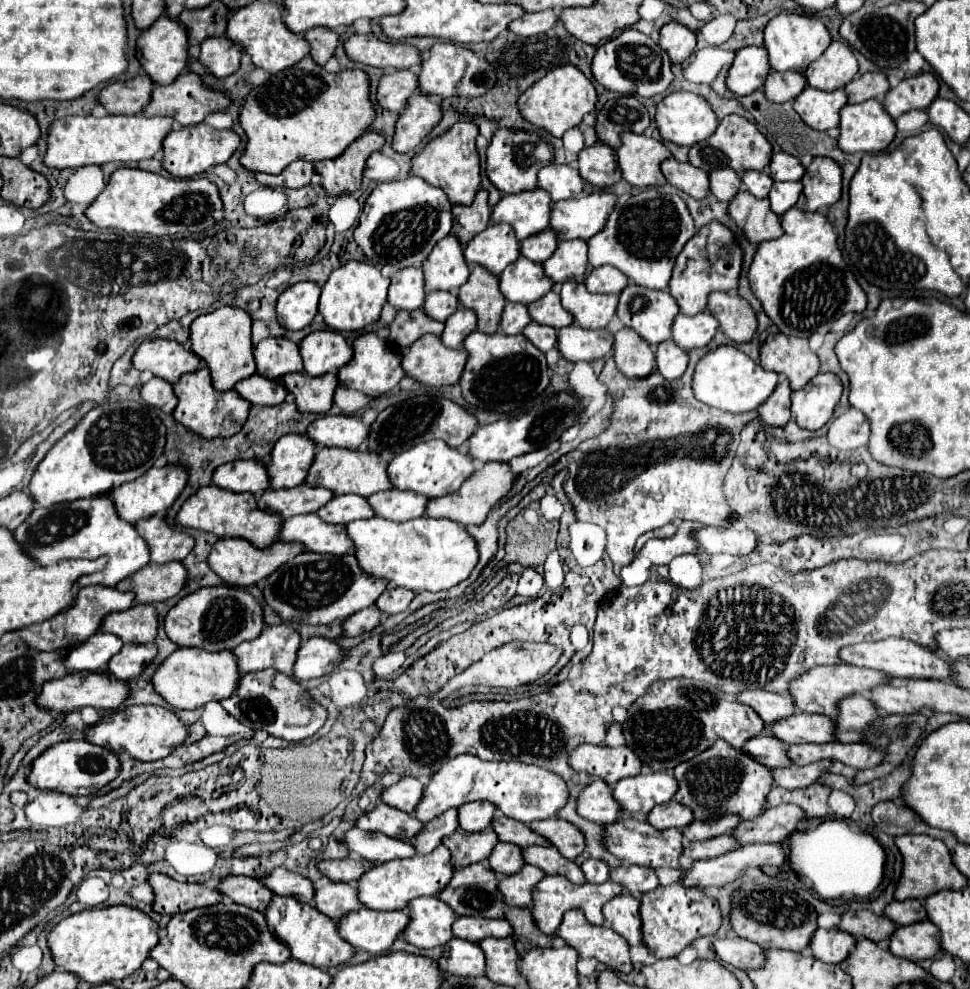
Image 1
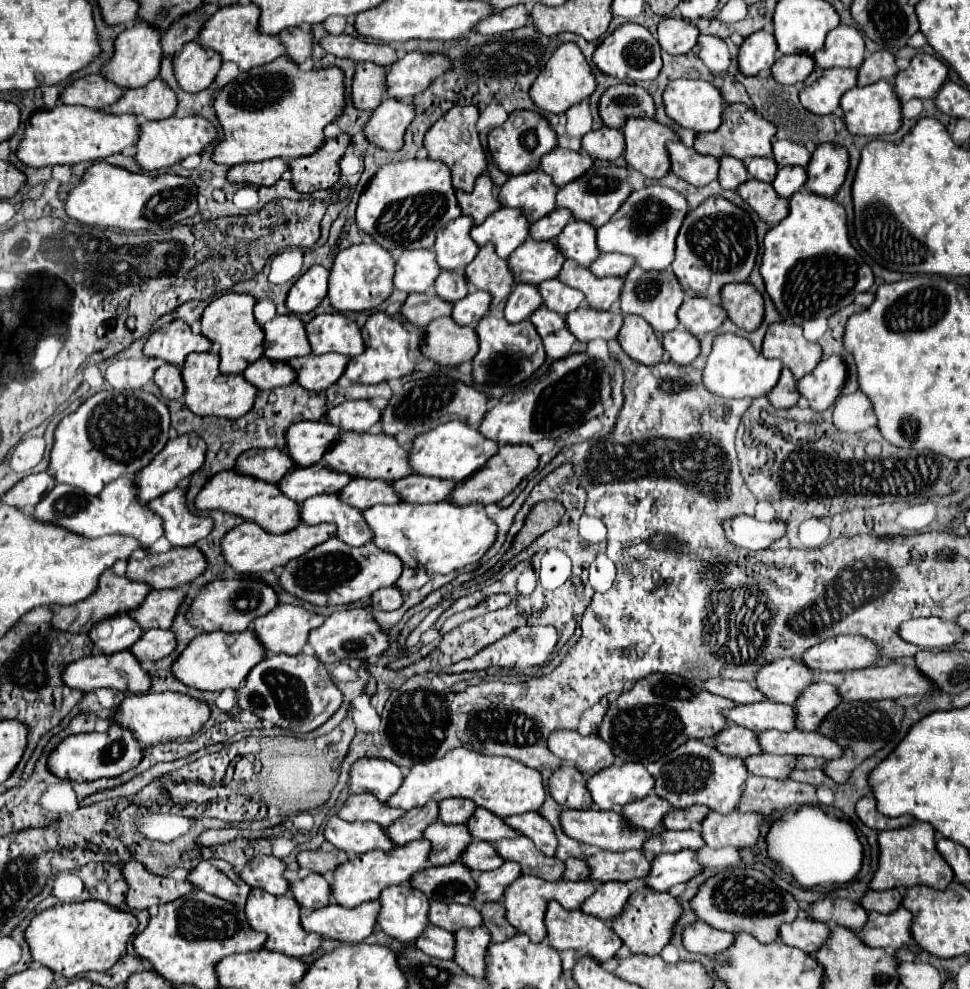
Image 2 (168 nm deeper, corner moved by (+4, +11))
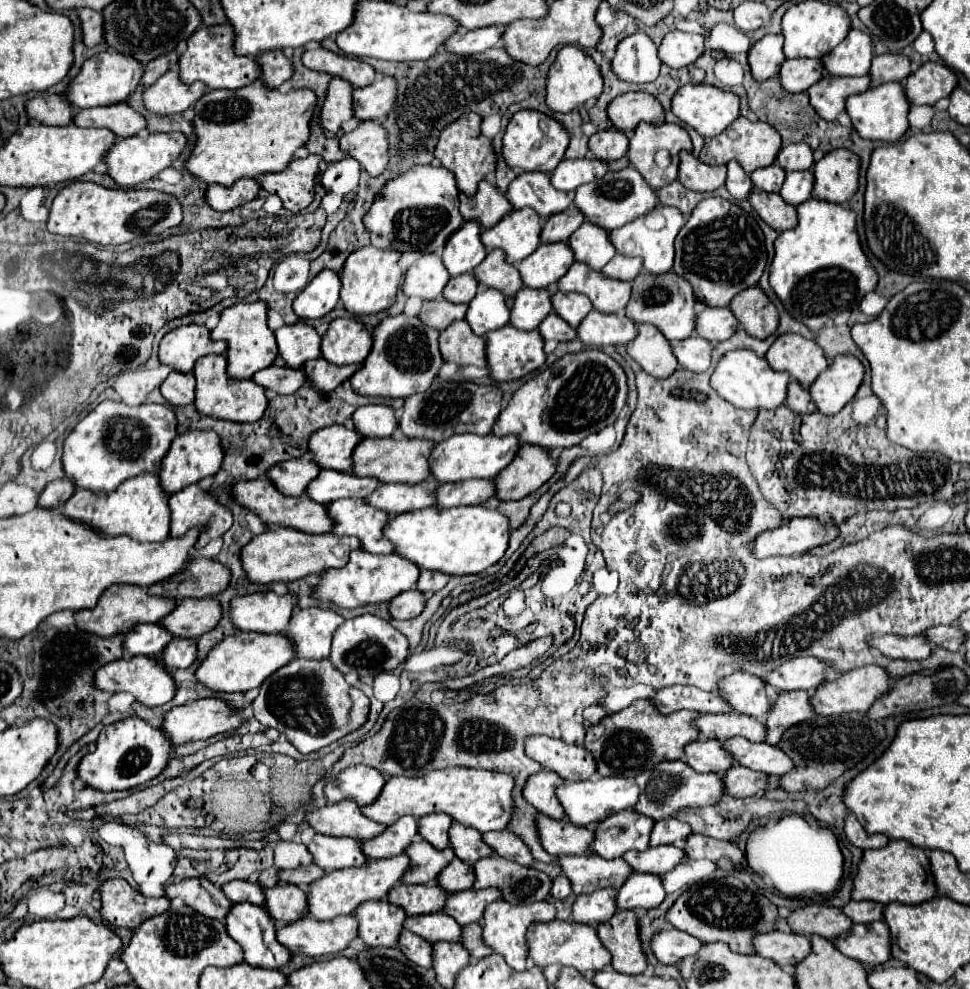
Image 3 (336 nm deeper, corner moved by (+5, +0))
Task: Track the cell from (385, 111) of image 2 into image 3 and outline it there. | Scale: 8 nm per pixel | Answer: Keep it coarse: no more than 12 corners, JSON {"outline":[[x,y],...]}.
{"outline":[[363,120],[341,150],[371,176],[387,168],[387,130]]}

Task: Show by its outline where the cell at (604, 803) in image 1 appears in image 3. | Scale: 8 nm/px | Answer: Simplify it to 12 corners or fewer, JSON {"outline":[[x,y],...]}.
{"outline":[[555,772],[533,774],[523,796],[541,814],[565,818],[555,788],[565,780]]}

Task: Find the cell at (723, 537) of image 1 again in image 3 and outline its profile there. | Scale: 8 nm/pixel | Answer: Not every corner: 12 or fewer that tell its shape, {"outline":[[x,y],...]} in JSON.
{"outline":[[793,518],[759,534],[753,556],[805,554],[833,540],[835,524]]}

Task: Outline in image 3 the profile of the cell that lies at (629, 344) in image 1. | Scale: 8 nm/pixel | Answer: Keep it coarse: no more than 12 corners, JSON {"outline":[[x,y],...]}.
{"outline":[[639,324],[627,354],[651,376],[677,370],[671,344]]}

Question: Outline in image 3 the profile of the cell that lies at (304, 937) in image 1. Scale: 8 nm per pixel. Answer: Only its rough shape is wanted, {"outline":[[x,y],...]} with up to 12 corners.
{"outline":[[235,904],[225,918],[247,964],[279,970],[291,950],[267,908]]}

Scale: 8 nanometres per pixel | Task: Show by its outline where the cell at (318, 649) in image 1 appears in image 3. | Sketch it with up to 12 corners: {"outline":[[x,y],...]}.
{"outline":[[371,614],[345,620],[329,660],[375,676],[407,658],[407,638]]}

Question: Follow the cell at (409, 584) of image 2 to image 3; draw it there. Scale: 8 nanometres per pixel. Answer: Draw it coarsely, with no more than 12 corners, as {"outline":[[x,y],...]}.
{"outline":[[421,570],[417,588],[433,594],[447,584],[449,576]]}

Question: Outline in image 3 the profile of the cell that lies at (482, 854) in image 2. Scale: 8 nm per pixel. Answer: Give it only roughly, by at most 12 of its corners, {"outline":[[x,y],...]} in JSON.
{"outline":[[451,860],[437,882],[447,892],[473,888],[473,866]]}

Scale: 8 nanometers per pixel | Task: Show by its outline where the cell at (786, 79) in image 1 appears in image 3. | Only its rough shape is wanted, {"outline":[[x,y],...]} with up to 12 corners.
{"outline":[[785,60],[781,86],[807,92],[821,76],[821,60]]}

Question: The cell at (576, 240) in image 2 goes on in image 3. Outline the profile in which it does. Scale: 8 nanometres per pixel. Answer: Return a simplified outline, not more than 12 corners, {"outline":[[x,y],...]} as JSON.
{"outline":[[587,220],[571,234],[575,260],[601,270],[615,256],[609,232]]}

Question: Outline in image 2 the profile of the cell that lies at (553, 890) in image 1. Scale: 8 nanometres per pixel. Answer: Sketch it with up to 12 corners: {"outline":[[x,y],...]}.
{"outline":[[518,877],[504,889],[506,921],[532,943],[546,937],[544,909],[580,909],[592,881]]}

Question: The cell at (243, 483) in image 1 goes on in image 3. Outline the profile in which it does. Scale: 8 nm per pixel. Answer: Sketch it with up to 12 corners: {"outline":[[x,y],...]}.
{"outline":[[309,458],[275,464],[265,476],[285,496],[301,496],[321,468]]}

